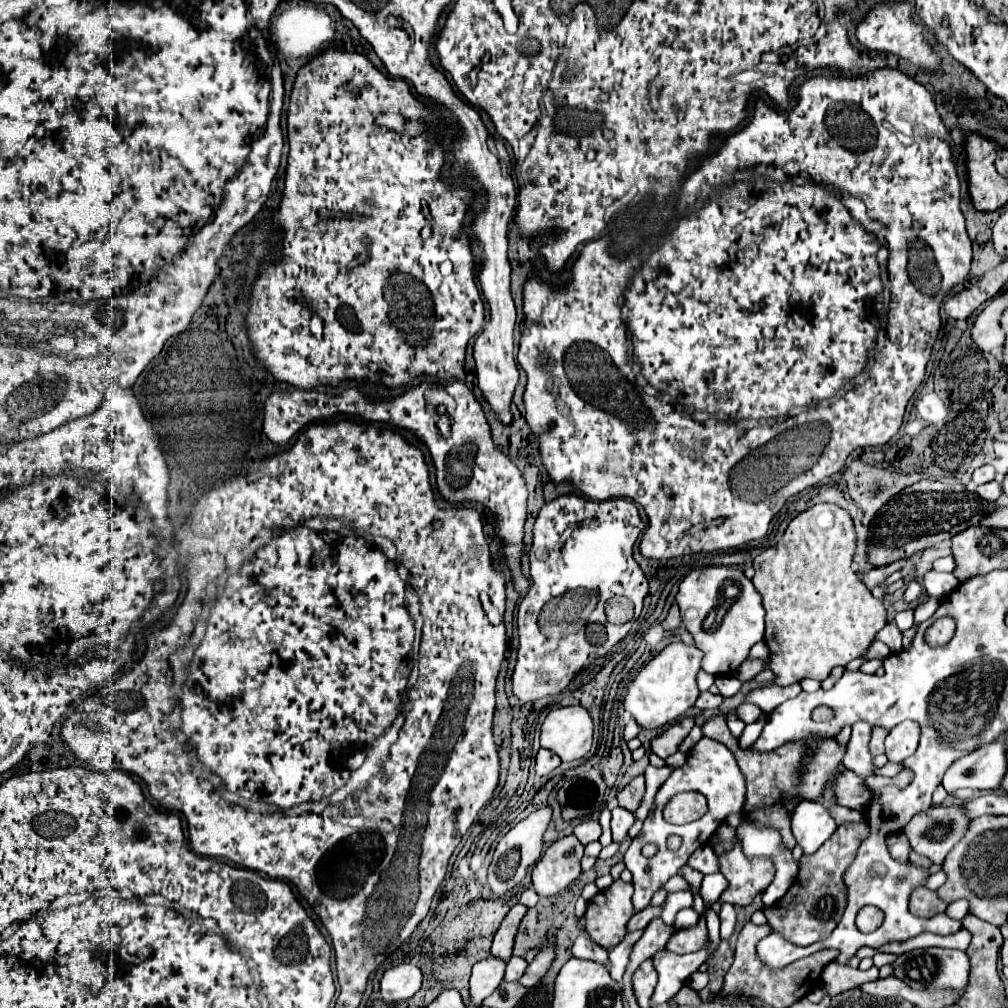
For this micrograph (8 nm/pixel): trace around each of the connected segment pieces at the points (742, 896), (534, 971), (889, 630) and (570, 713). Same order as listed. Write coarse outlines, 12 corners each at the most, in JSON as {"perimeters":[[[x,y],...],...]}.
{"perimeters":[[[739,841],[719,855],[729,881],[721,901],[749,905],[775,877],[769,857],[745,857]],[[549,945],[533,959],[519,979],[533,987],[547,973],[555,959],[555,945]],[[894,620],[879,631],[892,653],[902,651],[902,632]],[[555,705],[541,725],[541,747],[561,761],[593,743],[585,707]]]}

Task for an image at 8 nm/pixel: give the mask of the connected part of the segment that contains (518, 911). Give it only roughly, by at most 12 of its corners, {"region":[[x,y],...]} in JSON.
{"region":[[527,907],[509,909],[495,933],[491,955],[509,961]]}

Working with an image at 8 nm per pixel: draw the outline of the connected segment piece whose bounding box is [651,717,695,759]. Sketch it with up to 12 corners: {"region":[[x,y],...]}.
{"region":[[693,717],[669,725],[653,737],[651,751],[673,755],[693,727]]}

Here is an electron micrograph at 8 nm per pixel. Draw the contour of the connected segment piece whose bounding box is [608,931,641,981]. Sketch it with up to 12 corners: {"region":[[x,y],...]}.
{"region":[[641,931],[627,933],[608,952],[609,972],[622,981]]}

